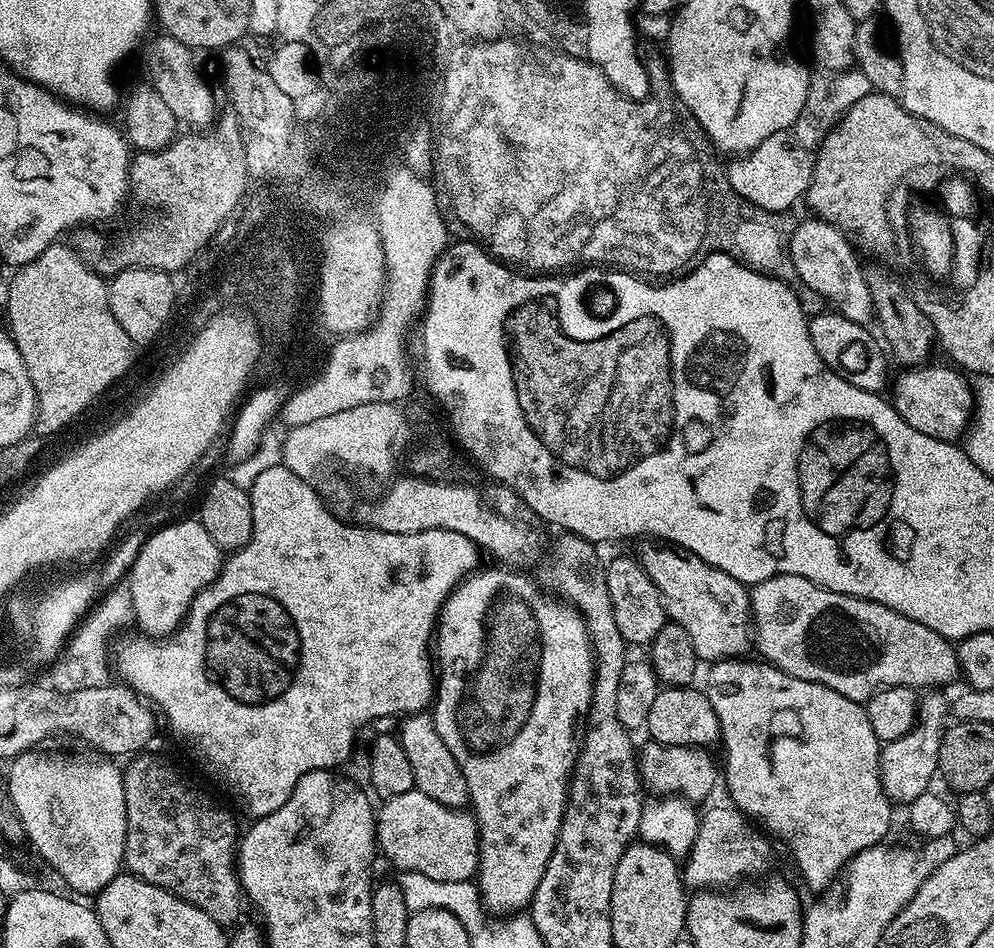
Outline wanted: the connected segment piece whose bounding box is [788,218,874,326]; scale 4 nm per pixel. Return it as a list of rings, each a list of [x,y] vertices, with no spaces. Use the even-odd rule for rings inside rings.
[[[811,218],[795,225],[788,241],[788,253],[792,259],[792,268],[806,286],[816,289],[816,293],[835,311],[842,313],[850,322],[858,322],[865,326],[874,320],[870,286],[866,286],[866,278],[862,260],[856,257],[851,248],[849,237],[845,236],[825,220]]]

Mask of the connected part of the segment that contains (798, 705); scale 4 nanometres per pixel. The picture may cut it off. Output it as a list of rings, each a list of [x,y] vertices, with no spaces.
[[[737,658],[734,660],[717,660],[708,672],[706,691],[710,698],[710,706],[714,706],[714,714],[718,714],[720,723],[720,739],[724,748],[724,764],[722,760],[722,780],[728,783],[728,792],[732,795],[731,803],[739,808],[749,820],[755,822],[769,837],[781,840],[792,851],[796,864],[800,867],[800,876],[813,888],[820,892],[832,883],[837,883],[838,877],[852,860],[862,850],[873,848],[881,843],[892,824],[893,801],[884,793],[880,781],[880,750],[882,741],[874,734],[874,726],[870,726],[867,707],[859,700],[851,700],[838,690],[830,690],[818,682],[806,682],[802,678],[794,678],[781,668],[761,662],[759,659]]]

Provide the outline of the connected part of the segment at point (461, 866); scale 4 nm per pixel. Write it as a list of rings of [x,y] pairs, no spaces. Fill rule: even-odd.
[[[410,791],[379,805],[376,812],[376,842],[379,851],[400,872],[426,874],[438,882],[472,880],[480,867],[480,834],[475,815],[447,808],[426,794]]]

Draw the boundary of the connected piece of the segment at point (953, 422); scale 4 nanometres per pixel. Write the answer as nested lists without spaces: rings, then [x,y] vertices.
[[[932,362],[927,366],[901,371],[901,376],[897,380],[895,377],[891,385],[890,403],[909,426],[914,426],[914,430],[930,434],[930,438],[956,442],[965,435],[973,419],[974,388],[967,375],[961,374],[955,367],[947,367]]]

